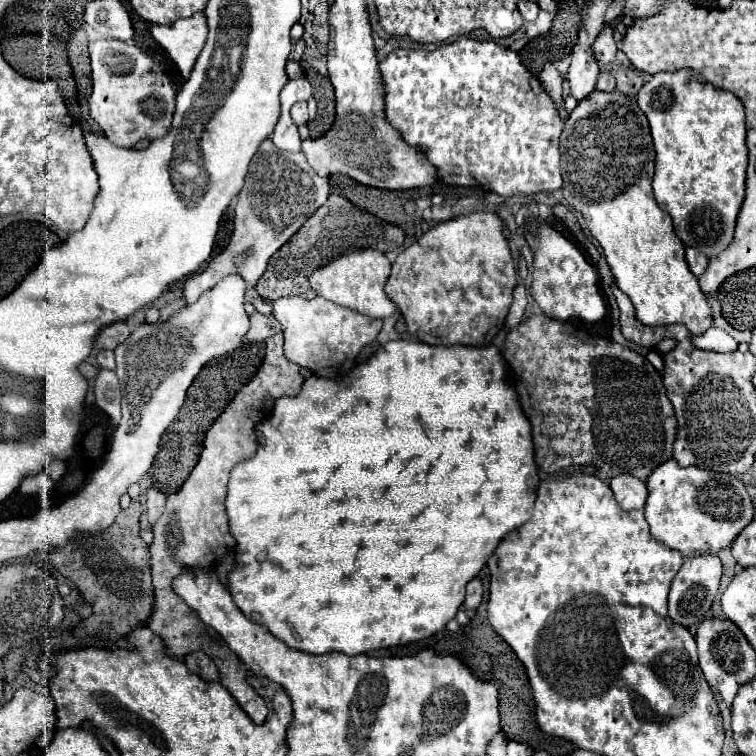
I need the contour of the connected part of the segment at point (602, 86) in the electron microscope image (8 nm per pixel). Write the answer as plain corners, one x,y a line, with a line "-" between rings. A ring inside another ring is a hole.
601,71
597,79
597,91
613,91
615,89
615,79
609,71

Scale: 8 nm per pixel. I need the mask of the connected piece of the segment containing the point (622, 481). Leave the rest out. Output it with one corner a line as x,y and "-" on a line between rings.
619,475
611,479
611,491
623,511
643,509
647,501
647,485
633,475

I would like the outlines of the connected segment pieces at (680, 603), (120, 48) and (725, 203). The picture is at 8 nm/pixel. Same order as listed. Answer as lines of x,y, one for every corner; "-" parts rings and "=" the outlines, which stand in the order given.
701,555
685,559
671,585
669,617
687,629
699,625
707,615
707,611
711,609
711,603
719,589
719,579
721,579
721,561
717,555
=
117,39
89,41
89,53
93,69
89,113
109,141
117,147
133,147
141,139
165,137
171,129
177,91
159,65
137,45
=
679,69
673,73
653,75
637,95
641,111
647,115
653,135
655,172
653,193
657,205
673,219
673,229
685,247
695,247
707,257
721,253
733,239
735,221
745,197
745,169
747,169
747,127
745,109
741,101
725,91
709,85
699,75

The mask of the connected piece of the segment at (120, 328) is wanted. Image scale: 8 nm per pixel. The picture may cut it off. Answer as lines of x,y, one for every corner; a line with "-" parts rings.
113,323
109,325
101,335
99,335
99,341
97,341
97,349
115,349
117,345
121,345
121,341
125,341
129,337
129,327
127,323

